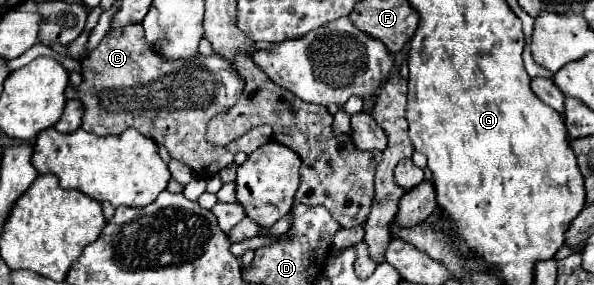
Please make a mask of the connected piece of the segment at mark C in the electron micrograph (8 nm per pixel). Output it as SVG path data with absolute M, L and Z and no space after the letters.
M131 24L131 26L125 26L123 30L109 30L105 34L105 38L101 40L101 44L87 58L81 60L81 74L83 74L83 82L77 88L67 86L65 96L81 100L89 108L89 132L99 134L99 136L109 136L109 134L121 134L127 128L137 128L141 134L145 134L145 136L153 138L157 144L165 146L167 152L171 154L171 158L185 162L187 166L191 166L193 172L201 172L197 176L217 174L221 168L225 168L233 162L237 152L251 154L259 146L269 142L269 136L271 136L269 126L251 130L247 134L245 142L231 142L227 146L217 146L217 144L207 142L205 128L207 128L209 120L213 116L229 112L233 108L233 104L239 100L239 96L243 92L241 84L245 84L245 82L241 80L237 70L229 68L229 64L225 64L225 60L221 60L215 54L197 56L197 60L185 60L185 62L181 62L181 60L165 62L165 60L157 58L155 52L149 50L149 46L145 44L141 24Z

